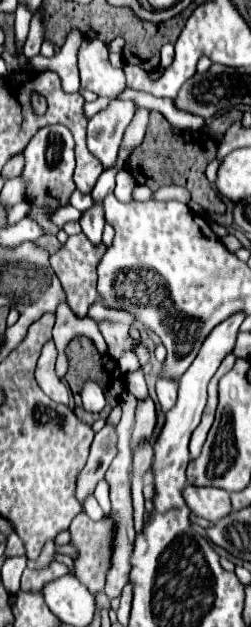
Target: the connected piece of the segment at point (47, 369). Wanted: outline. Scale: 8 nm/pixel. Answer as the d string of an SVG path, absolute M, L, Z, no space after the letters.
M54 340L46 342L46 346L42 348L42 354L38 358L38 366L36 366L36 382L42 388L42 392L52 398L54 402L60 404L68 404L70 400L70 388L56 376L54 372L54 362L56 362L58 350Z

